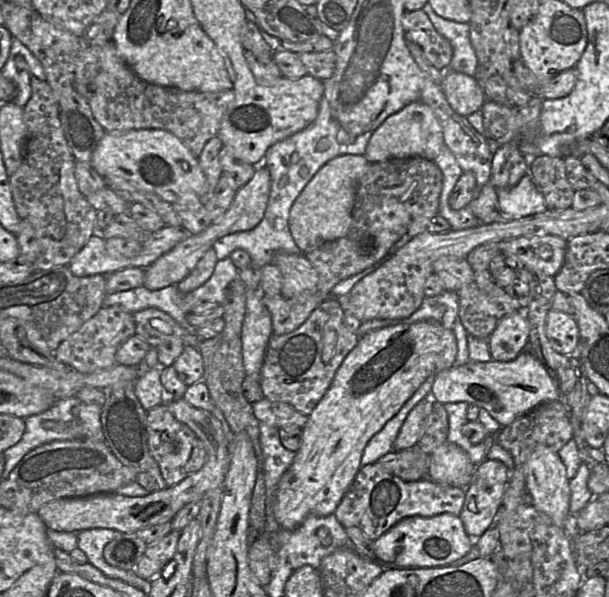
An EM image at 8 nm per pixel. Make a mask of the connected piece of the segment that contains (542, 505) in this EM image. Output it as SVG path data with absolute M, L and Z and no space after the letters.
M538 446L528 458L525 465L525 484L530 502L539 511L547 514L553 522L560 527L565 527L570 504L570 479L567 477L566 467L558 451L553 451L547 446Z

